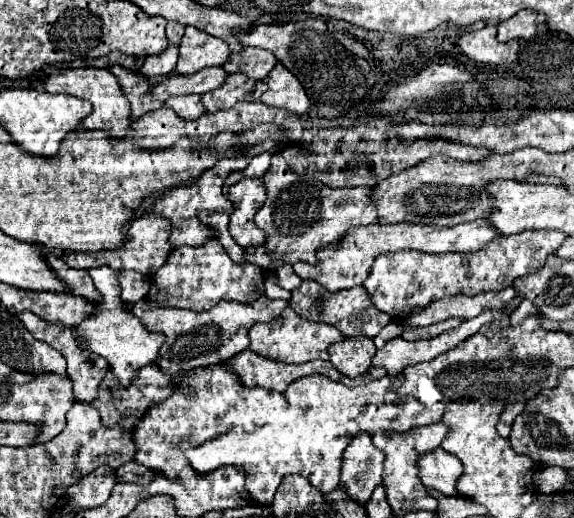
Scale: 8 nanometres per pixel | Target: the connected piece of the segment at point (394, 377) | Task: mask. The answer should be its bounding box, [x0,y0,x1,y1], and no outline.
[373,311,509,387]

